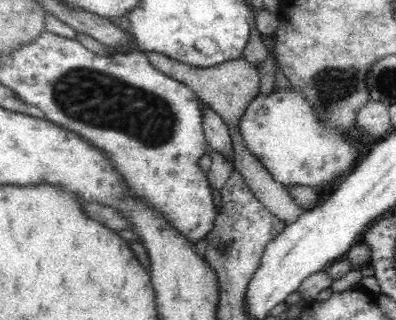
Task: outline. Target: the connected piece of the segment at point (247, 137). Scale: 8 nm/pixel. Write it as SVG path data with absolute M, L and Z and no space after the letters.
M293 87L288 90L273 88L267 96L259 92L241 115L239 132L248 151L284 187L307 185L316 189L324 185L327 190L341 181L345 173L351 173L359 163L362 146L366 146L361 141L362 133L357 127L351 138L341 137L323 127L305 97Z

